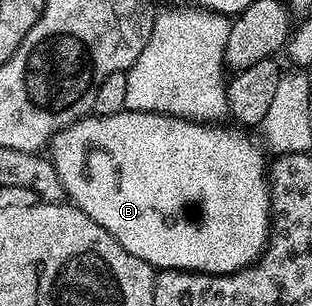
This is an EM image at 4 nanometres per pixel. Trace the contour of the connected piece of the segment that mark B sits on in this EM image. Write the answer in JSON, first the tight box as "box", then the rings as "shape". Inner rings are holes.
{"box":[51,110,271,274],"shape":[[[121,110],[118,114],[97,114],[80,118],[66,128],[60,130],[52,140],[51,161],[58,170],[59,180],[67,195],[68,201],[82,210],[95,224],[99,224],[131,256],[139,256],[139,260],[146,262],[148,266],[162,270],[188,270],[194,274],[236,274],[247,266],[252,266],[265,252],[271,237],[271,182],[267,177],[267,162],[265,166],[265,154],[262,143],[248,138],[248,133],[240,129],[228,130],[225,124],[206,124],[195,122],[187,118],[173,118],[169,114],[156,114],[143,110]]]}

